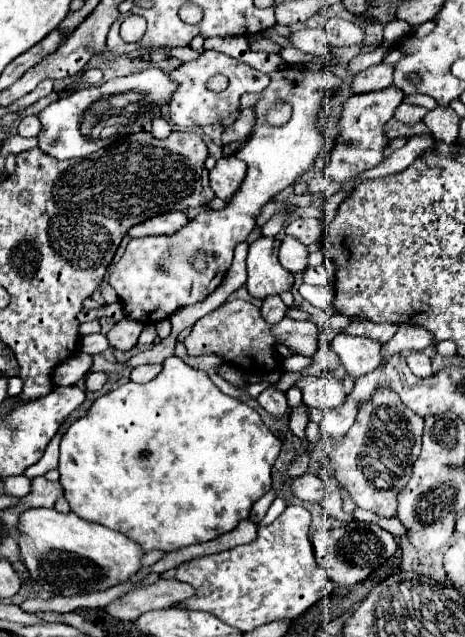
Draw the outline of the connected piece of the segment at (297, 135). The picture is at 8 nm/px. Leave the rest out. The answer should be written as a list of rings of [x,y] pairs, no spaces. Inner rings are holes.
[[[281,68],[269,74],[271,84],[263,90],[263,98],[255,106],[257,124],[245,144],[235,156],[247,162],[247,180],[239,188],[239,196],[229,200],[223,210],[203,210],[191,224],[185,224],[183,230],[173,232],[171,236],[143,236],[131,238],[125,254],[115,264],[109,284],[117,290],[123,310],[131,320],[141,324],[157,324],[169,318],[175,310],[205,300],[225,278],[231,260],[233,248],[237,242],[247,240],[249,232],[255,228],[255,220],[261,214],[263,206],[277,196],[283,188],[291,186],[301,178],[315,162],[323,146],[323,134],[319,130],[319,114],[323,108],[323,98],[341,84],[341,80],[327,70],[309,72],[299,68]],[[283,100],[291,104],[293,114],[287,124],[271,126],[265,120],[267,108]],[[195,254],[205,254],[207,268],[197,270],[191,264]]]

